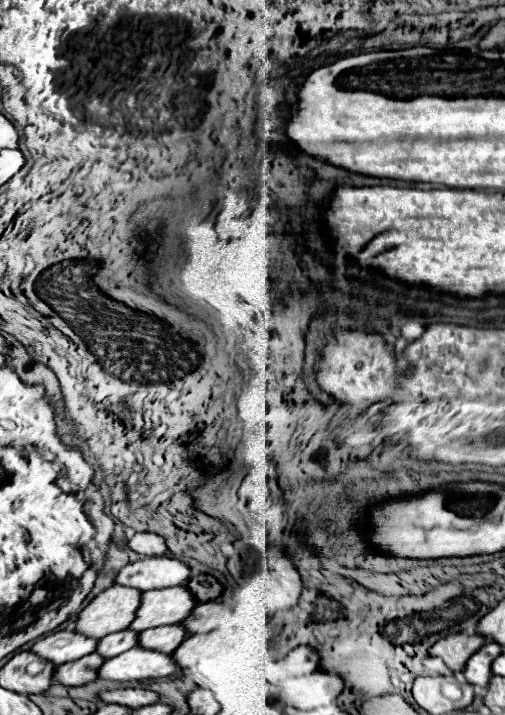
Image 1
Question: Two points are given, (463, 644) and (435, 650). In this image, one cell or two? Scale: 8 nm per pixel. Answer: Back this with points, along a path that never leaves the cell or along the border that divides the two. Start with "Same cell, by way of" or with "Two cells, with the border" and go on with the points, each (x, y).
Same cell, by way of (449, 644)

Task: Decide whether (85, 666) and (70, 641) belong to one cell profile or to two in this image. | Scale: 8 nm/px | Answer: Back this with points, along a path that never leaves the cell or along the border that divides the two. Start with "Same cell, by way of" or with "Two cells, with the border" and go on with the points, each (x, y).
Two cells, with the border (56, 666), (68, 663), (68, 661), (77, 661), (78, 659), (80, 659), (80, 657), (83, 657), (84, 655), (90, 655), (90, 653), (96, 652)

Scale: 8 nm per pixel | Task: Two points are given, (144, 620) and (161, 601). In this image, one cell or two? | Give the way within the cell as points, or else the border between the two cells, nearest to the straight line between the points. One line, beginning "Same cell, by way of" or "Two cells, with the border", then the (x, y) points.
Same cell, by way of (150, 608)

